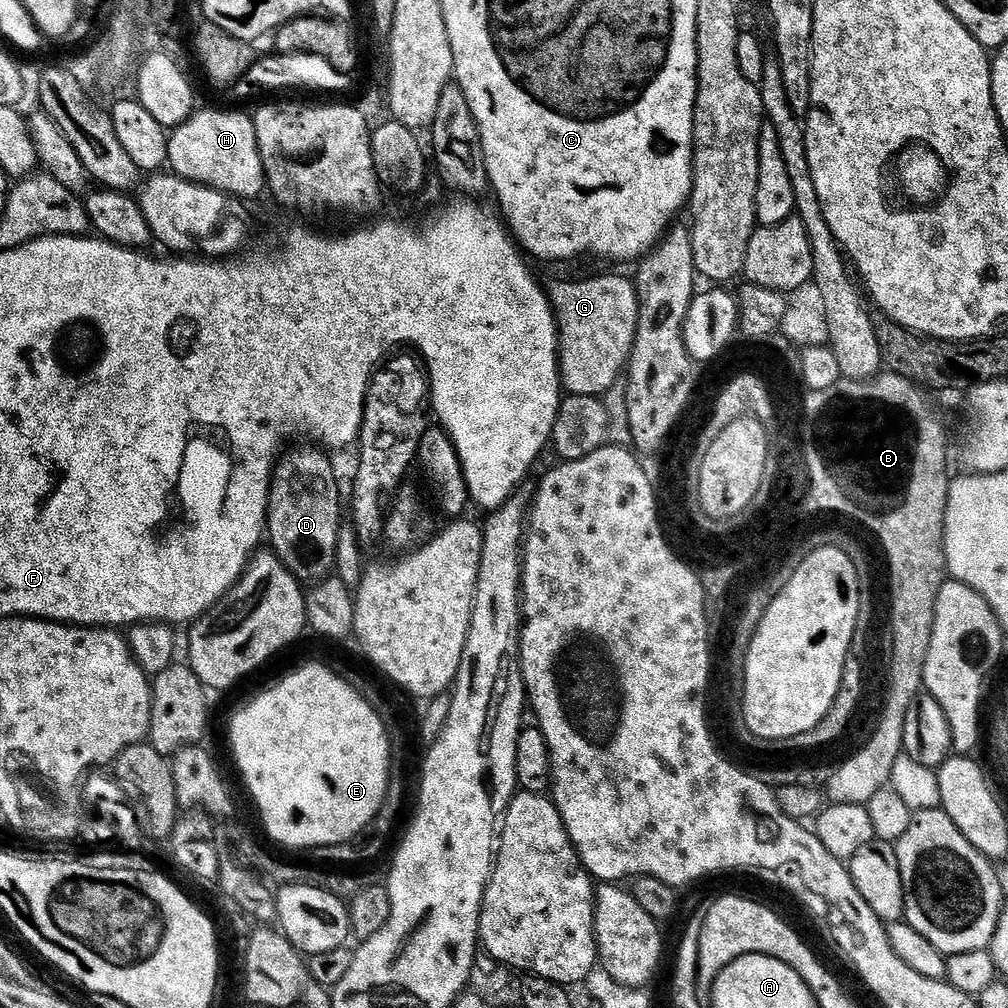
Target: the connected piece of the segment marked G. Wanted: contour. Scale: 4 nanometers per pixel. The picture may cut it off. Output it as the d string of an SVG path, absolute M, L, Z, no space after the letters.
M592 274L589 280L564 280L553 288L547 289L548 299L552 302L552 310L556 314L556 327L560 333L560 378L565 389L568 388L580 398L600 398L621 379L624 372L620 360L626 364L628 359L624 352L631 354L628 340L635 342L636 320L639 318L639 296L635 283L627 275L621 280L601 280L598 274Z

